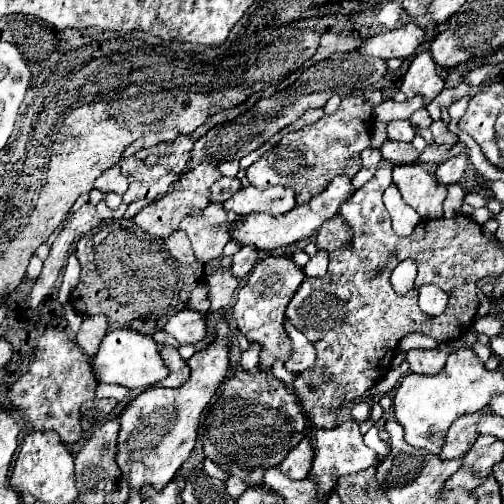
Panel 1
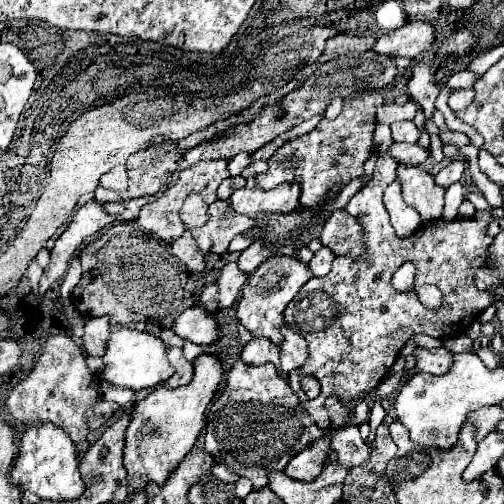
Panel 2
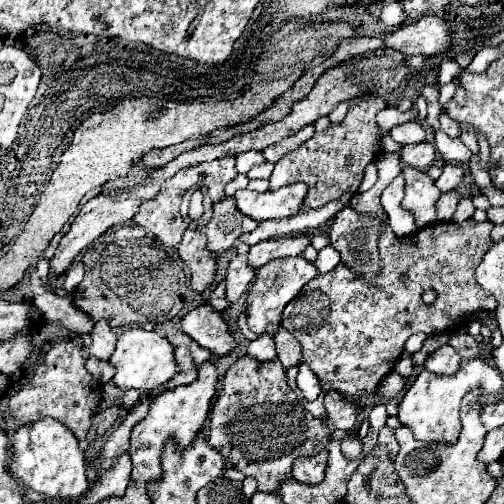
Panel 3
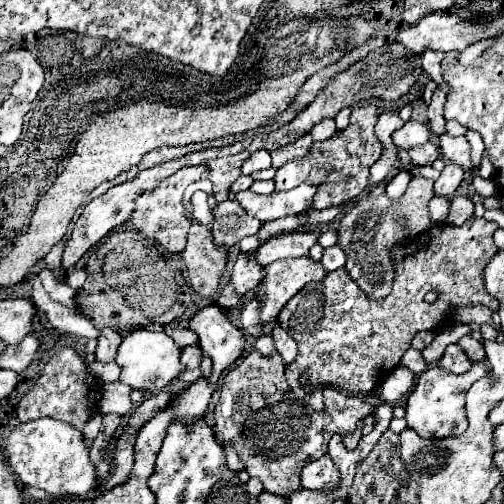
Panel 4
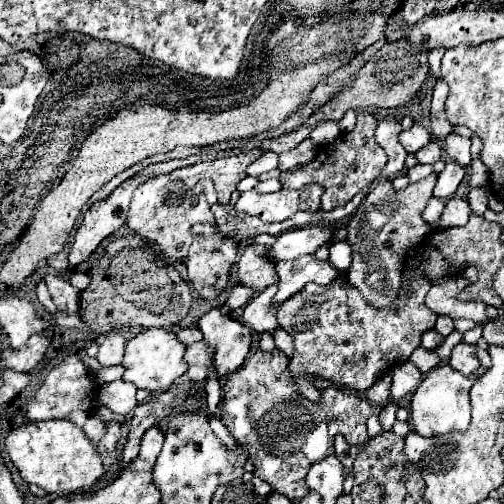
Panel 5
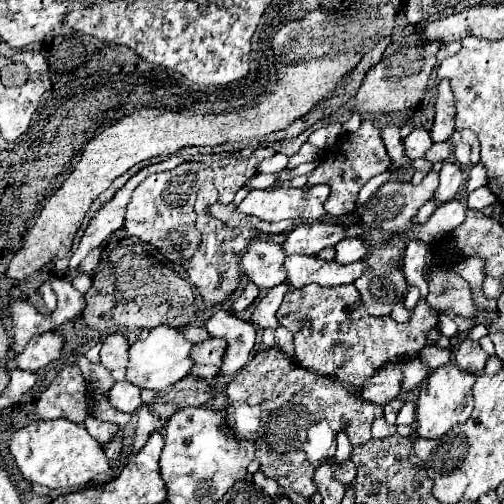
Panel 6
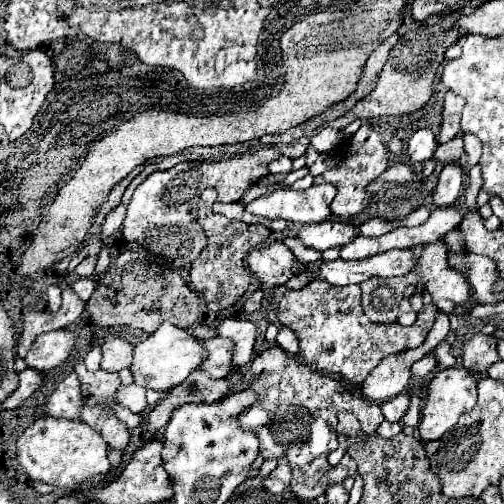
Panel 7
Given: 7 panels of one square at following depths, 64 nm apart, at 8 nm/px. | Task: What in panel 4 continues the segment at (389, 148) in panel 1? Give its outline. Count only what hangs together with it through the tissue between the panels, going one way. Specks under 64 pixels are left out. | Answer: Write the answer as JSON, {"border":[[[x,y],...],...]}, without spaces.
{"border":[[[426,142],[424,146],[410,148],[408,154],[410,154],[410,162],[414,166],[426,166],[426,164],[432,164],[440,152],[438,152],[438,146],[434,142]]]}

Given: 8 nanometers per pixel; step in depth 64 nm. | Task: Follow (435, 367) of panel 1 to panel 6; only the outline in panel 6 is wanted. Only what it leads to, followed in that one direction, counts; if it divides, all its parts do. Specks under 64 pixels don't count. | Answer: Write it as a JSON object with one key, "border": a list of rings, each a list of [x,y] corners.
{"border":[[[464,340],[464,342],[458,346],[458,350],[454,352],[454,360],[456,360],[456,366],[462,368],[464,372],[480,376],[480,374],[484,372],[484,364],[486,364],[486,360],[488,360],[488,354],[480,348],[478,342]]]}

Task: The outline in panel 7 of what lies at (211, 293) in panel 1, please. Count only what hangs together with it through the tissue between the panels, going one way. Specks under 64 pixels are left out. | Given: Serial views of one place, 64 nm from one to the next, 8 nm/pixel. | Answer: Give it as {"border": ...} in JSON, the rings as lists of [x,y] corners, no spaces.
{"border":[[[272,242],[250,250],[246,266],[264,286],[278,286],[292,278],[292,256],[292,250],[282,242]]]}

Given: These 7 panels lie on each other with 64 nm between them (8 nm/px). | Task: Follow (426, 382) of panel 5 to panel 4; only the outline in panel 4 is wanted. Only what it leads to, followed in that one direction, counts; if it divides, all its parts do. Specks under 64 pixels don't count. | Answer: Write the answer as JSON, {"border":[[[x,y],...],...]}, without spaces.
{"border":[[[472,362],[470,370],[464,374],[450,374],[440,368],[430,366],[422,374],[418,374],[416,386],[408,396],[408,402],[404,406],[406,414],[404,420],[408,428],[416,430],[422,438],[448,438],[448,436],[460,436],[466,430],[466,414],[464,414],[464,392],[480,378],[490,376],[490,368],[484,362]]]}

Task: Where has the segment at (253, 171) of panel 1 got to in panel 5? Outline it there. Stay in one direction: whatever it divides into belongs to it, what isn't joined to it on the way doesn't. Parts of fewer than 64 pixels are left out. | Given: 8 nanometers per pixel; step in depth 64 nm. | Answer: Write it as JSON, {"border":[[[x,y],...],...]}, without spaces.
{"border":[[[358,112],[356,116],[356,128],[352,132],[342,132],[332,144],[322,146],[314,160],[308,164],[294,166],[280,174],[280,182],[284,190],[300,188],[308,182],[316,182],[324,188],[324,194],[320,198],[322,210],[332,210],[336,206],[344,206],[348,200],[352,200],[362,188],[372,184],[378,176],[382,166],[386,164],[386,152],[376,144],[374,130],[376,130],[376,118],[368,112]]]}

